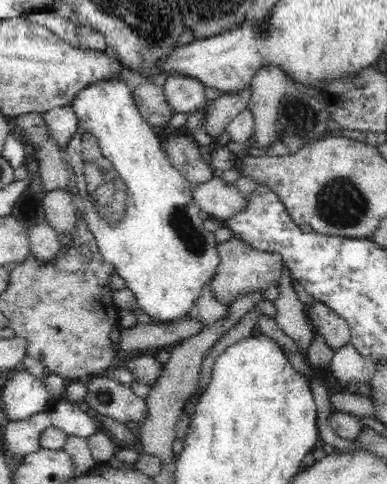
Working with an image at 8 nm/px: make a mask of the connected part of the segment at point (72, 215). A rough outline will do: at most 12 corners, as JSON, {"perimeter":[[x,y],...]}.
{"perimeter":[[55,188],[44,196],[45,220],[56,232],[76,224],[73,195]]}

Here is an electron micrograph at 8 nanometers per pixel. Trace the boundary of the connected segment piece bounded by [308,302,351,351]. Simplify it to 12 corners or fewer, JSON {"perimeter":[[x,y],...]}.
{"perimeter":[[315,302],[308,319],[334,351],[351,344],[347,322]]}

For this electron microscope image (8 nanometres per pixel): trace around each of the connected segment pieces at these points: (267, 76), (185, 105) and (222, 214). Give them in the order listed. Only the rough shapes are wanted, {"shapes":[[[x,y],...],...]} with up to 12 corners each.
{"shapes":[[[273,64],[252,78],[247,110],[254,117],[253,144],[268,150],[286,92]],[[174,73],[163,87],[173,112],[204,113],[206,87]],[[218,177],[194,186],[200,209],[224,221],[244,212],[248,199]]]}

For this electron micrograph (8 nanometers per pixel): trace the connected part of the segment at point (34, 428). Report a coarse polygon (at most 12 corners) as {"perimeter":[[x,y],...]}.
{"perimeter":[[48,412],[9,422],[1,439],[22,457],[40,450]]}

